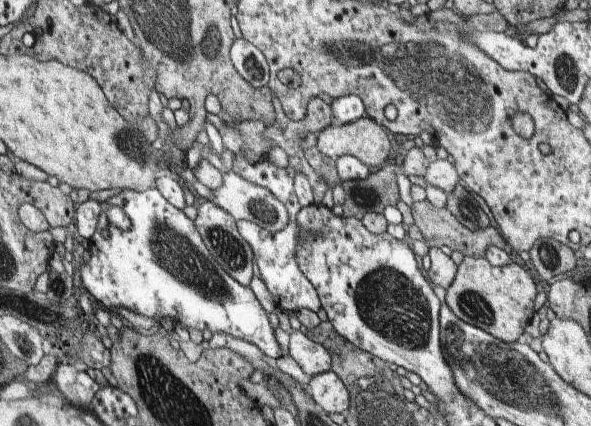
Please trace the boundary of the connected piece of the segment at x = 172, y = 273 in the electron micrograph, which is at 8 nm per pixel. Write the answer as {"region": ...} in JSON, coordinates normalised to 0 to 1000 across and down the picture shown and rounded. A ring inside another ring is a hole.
{"region":[[[264,439],[240,451],[208,446],[201,458],[169,479],[173,493],[166,514],[166,535],[152,561],[149,592],[154,606],[137,627],[135,646],[140,681],[152,688],[162,718],[174,721],[188,735],[198,735],[198,723],[205,716],[225,735],[237,735],[249,744],[289,746],[315,770],[328,768],[343,775],[350,768],[360,784],[381,779],[394,791],[418,798],[462,843],[479,833],[479,819],[465,798],[464,768],[457,749],[452,749],[448,725],[428,692],[428,681],[421,678],[421,671],[406,667],[360,608],[335,538],[327,528],[327,519],[316,514],[306,491],[289,481]],[[212,467],[215,467],[215,481],[222,486],[222,500],[215,495],[215,505],[225,519],[225,533],[218,542],[205,542],[203,535],[181,519],[179,493],[191,481],[208,491]],[[176,538],[184,547],[181,556],[171,549]]]}

